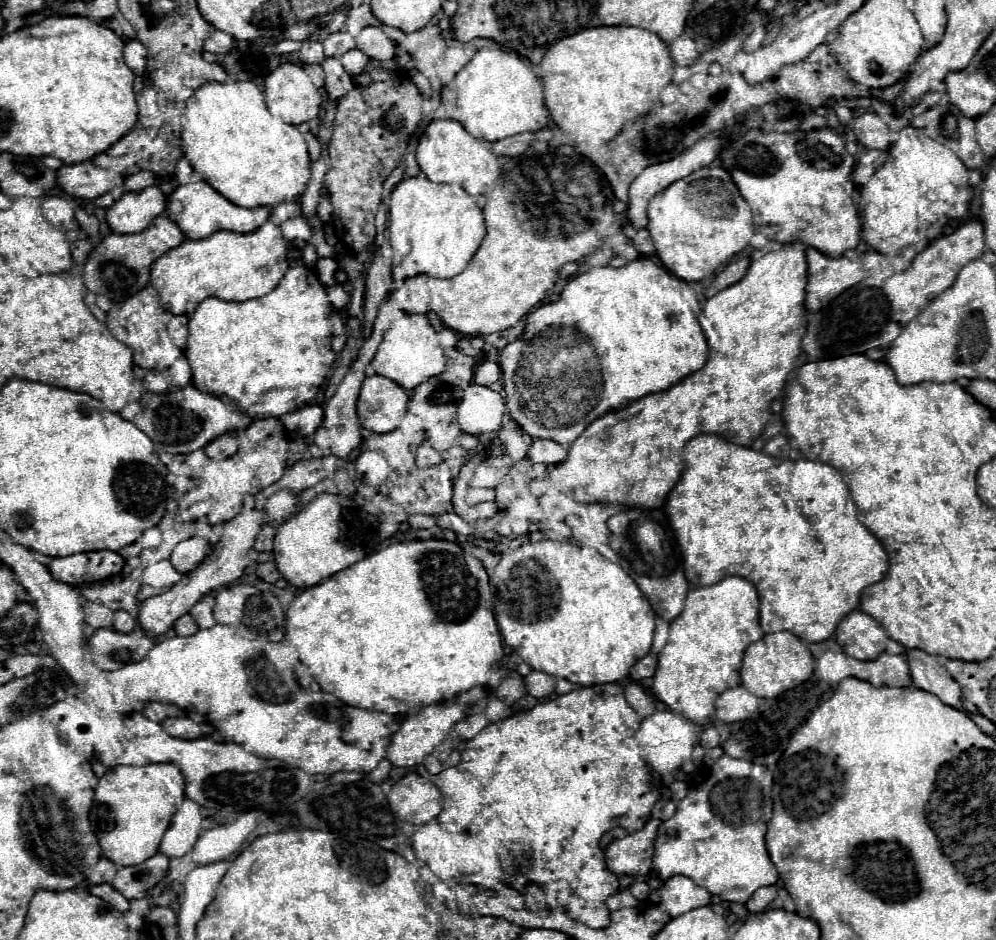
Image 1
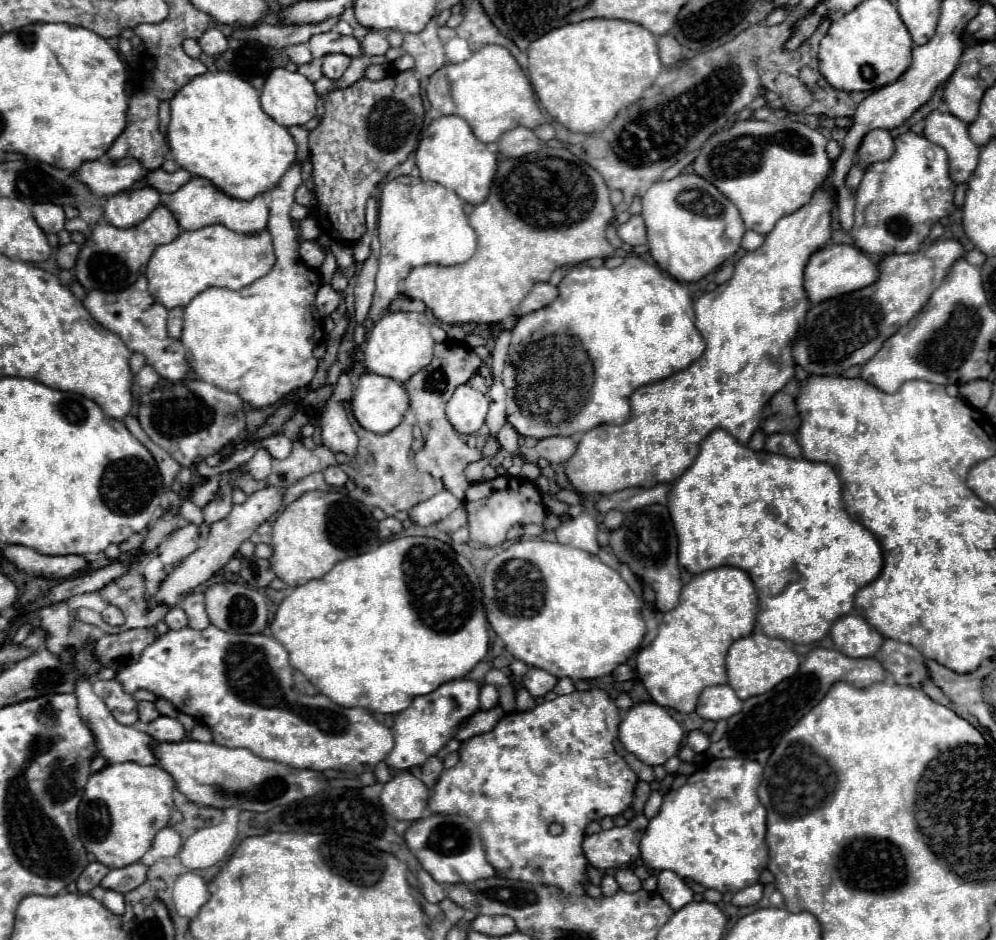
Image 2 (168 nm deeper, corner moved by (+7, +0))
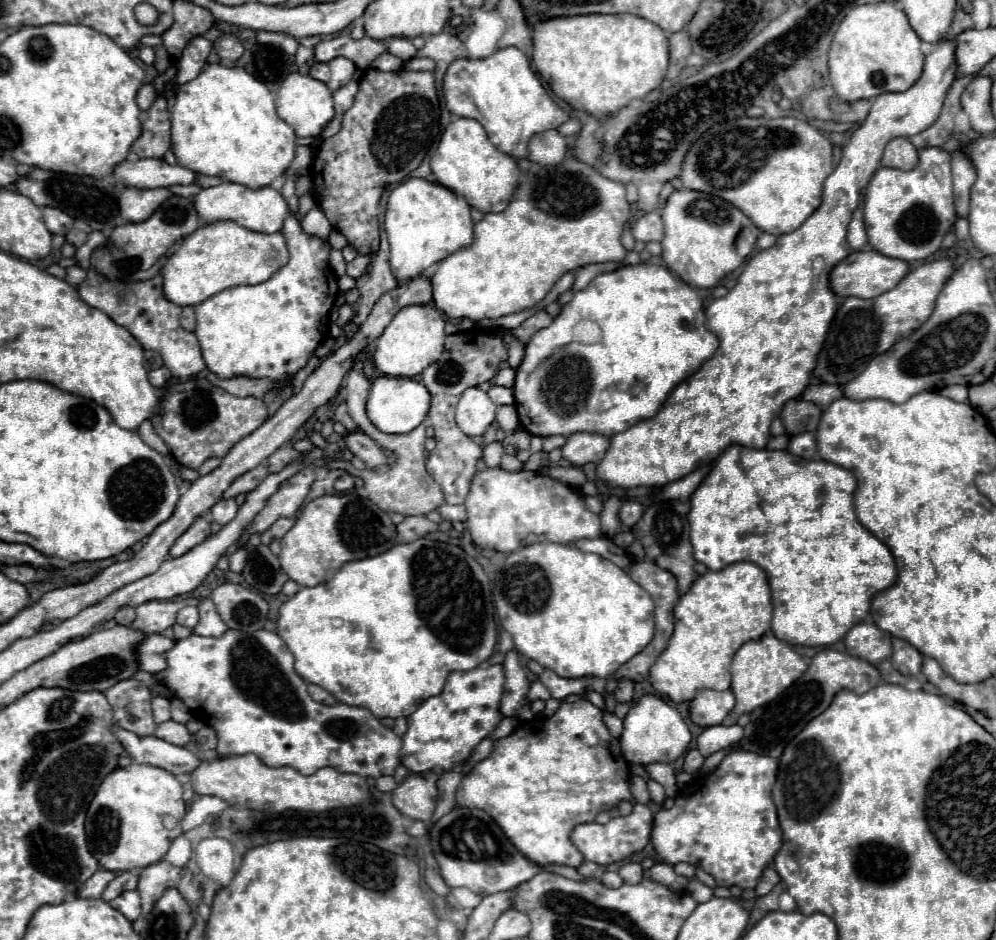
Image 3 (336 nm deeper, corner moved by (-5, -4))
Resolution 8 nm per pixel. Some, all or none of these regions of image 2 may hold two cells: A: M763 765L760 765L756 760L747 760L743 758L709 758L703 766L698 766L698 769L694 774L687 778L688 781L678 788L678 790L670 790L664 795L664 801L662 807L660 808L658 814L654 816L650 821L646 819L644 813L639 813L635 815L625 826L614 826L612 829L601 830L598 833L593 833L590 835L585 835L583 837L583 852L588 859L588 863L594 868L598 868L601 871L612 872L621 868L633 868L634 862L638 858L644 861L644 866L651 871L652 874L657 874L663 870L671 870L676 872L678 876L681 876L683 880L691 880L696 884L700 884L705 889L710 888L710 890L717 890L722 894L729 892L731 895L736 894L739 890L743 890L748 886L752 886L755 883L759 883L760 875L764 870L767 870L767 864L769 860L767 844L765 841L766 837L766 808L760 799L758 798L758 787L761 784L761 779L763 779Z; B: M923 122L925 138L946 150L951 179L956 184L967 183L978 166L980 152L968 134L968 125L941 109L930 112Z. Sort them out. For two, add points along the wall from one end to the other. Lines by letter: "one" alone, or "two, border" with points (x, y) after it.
A: two, border (649, 821), (639, 840), (638, 846), (641, 857)
B: one

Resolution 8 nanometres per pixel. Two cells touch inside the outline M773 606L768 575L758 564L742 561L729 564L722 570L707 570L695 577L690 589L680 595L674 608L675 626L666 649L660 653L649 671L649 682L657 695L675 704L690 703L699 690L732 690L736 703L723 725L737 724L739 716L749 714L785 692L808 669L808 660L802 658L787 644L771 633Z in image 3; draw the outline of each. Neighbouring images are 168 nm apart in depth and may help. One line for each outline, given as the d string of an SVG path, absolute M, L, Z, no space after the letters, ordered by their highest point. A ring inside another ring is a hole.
M742 561L729 564L722 570L707 570L695 577L690 589L680 595L674 608L675 626L666 649L660 653L649 671L649 682L657 695L664 696L675 704L690 703L699 690L724 691L731 688L730 666L732 658L742 644L758 640L771 631L773 606L768 575L758 564Z
M771 632L763 634L758 640L749 640L738 648L730 666L729 688L736 697L736 703L729 716L724 719L723 725L737 724L739 716L774 701L806 672L808 660L802 658L793 648L793 645L779 640Z

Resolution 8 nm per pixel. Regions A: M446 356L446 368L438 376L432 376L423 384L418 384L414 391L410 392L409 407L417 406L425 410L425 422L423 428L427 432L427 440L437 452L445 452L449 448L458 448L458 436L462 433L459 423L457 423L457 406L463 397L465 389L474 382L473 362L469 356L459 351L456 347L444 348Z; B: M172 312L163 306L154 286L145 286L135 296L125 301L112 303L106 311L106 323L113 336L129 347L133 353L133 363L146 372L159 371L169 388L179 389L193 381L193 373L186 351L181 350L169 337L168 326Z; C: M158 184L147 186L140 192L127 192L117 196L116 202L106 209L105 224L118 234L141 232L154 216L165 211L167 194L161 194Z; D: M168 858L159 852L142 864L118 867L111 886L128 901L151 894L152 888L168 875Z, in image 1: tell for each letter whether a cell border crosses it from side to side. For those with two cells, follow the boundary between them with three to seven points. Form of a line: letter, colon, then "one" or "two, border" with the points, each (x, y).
A: one
B: one
C: one
D: one

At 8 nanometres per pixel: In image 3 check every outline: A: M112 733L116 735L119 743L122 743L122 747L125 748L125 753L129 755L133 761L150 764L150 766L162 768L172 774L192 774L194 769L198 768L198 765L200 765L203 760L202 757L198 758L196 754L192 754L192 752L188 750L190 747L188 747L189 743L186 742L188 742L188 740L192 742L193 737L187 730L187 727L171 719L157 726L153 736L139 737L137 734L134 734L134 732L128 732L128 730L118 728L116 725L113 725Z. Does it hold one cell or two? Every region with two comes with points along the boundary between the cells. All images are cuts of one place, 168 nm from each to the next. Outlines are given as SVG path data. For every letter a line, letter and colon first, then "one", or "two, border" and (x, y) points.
A: two, border (153, 735), (175, 745), (187, 746)

